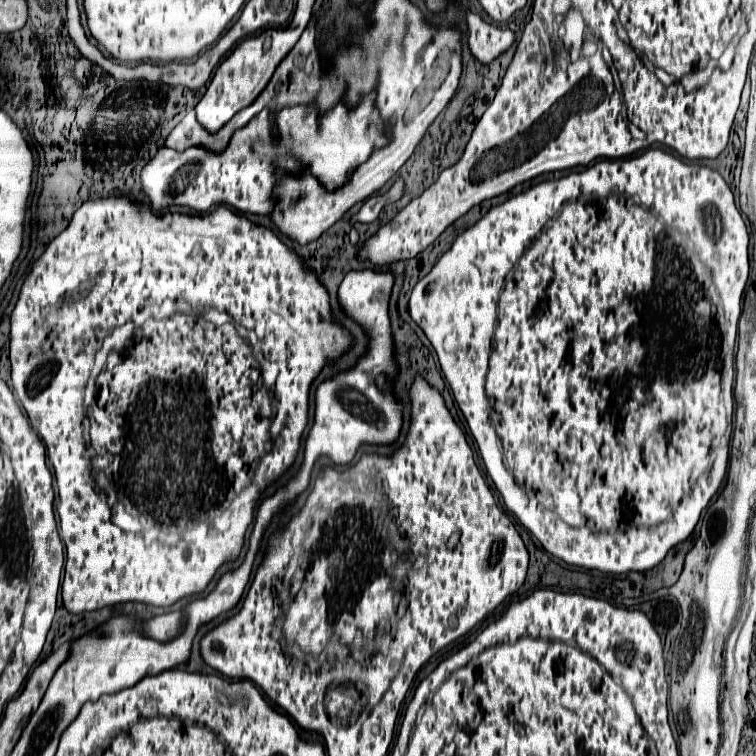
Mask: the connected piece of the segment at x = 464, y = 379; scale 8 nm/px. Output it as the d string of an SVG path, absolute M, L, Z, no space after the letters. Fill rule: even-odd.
M651 148L651 150L645 150L645 152L643 152L643 154L639 154L639 156L633 156L633 158L622 158L622 159L605 159L605 160L601 160L601 162L597 162L597 164L593 164L593 166L589 166L589 168L585 168L585 170L583 170L583 172L573 172L573 174L569 174L569 176L565 176L565 178L559 178L559 180L547 180L547 182L541 182L541 184L537 184L537 186L533 186L533 188L529 188L529 190L527 190L527 192L521 192L521 194L517 194L517 196L513 196L513 198L509 198L509 200L507 200L507 202L503 202L503 204L497 204L497 206L493 206L493 208L491 208L491 210L489 210L489 212L487 212L487 214L485 214L485 216L483 216L483 218L481 218L481 220L479 220L479 222L475 222L475 224L473 224L473 226L471 226L471 228L467 228L467 230L465 230L465 232L463 232L463 234L461 234L461 236L457 236L457 240L455 240L455 242L453 242L453 246L451 246L451 248L449 248L449 250L447 250L447 252L445 252L445 254L443 254L443 256L441 256L441 258L439 258L439 262L437 262L437 264L435 264L435 266L433 266L433 270L431 270L431 272L429 272L429 274L427 274L427 276L425 276L425 278L421 278L421 280L419 280L419 282L417 282L417 284L415 284L415 288L413 288L413 294L411 294L411 300L409 300L409 312L411 312L411 318L413 318L413 320L415 320L415 322L417 322L417 324L419 324L419 328L421 328L421 330L423 330L423 332L425 332L425 336L427 336L427 338L429 338L429 342L431 342L431 346L433 346L433 348L435 348L435 352L437 352L437 358L439 358L439 364L441 364L441 372L443 372L443 376L445 376L445 380L447 380L447 384L449 384L449 386L451 386L451 392L453 392L453 398L455 398L455 402L457 402L457 406L459 406L459 408L461 408L461 412L463 412L463 416L465 416L465 420L467 420L467 424L469 424L469 430L471 430L471 436L473 436L473 438L475 438L475 442L477 442L477 446L479 446L479 452L481 452L481 458L483 458L483 462L485 462L485 468L487 468L487 474L489 474L489 476L491 476L491 480L493 480L493 484L495 484L495 486L497 486L497 490L499 490L499 494L501 494L501 496L502 496L502 499L503 499L503 502L504 502L504 504L505 504L505 506L507 506L507 510L511 510L511 512L513 512L513 514L515 514L515 516L517 516L517 520L519 520L519 522L521 522L521 524L523 524L523 526L525 526L525 528L527 528L527 530L529 530L529 532L531 532L531 534L533 534L533 536L535 536L535 538L537 538L537 540L539 540L539 542L541 542L541 546L543 546L543 548L545 548L545 550L547 550L547 552L549 552L549 554L553 554L553 556L557 556L557 558L559 558L559 560L563 560L563 562L567 562L567 564L573 564L573 566L579 566L579 568L587 568L587 570L599 570L599 572L607 572L607 574L625 574L625 572L645 572L645 570L651 570L651 568L655 568L655 566L657 566L657 564L659 564L659 562L663 562L663 558L665 558L665 556L667 556L667 552L669 552L669 550L671 550L671 548L675 548L675 546L677 546L677 544L681 544L681 542L685 542L685 540L687 540L687 538L689 538L689 536L691 536L691 532L693 532L693 530L695 530L695 526L697 526L697 522L699 522L699 516L701 516L701 512L703 512L703 510L705 510L705 506L707 506L707 504L709 504L709 500L711 500L711 498L713 498L713 496L715 496L715 494L717 494L717 490L719 490L719 488L721 488L721 482L723 482L723 480L725 480L725 474L727 474L727 458L729 458L729 454L727 454L727 452L725 452L725 450L723 450L723 454L719 454L719 452L717 452L717 442L719 442L719 440L721 440L721 438L723 438L723 436L725 436L725 432L727 432L727 410L725 410L725 398L723 398L723 384L721 384L721 380L723 380L723 376L735 376L735 338L737 338L737 320L739 320L739 316L741 316L741 308L743 308L743 290L745 290L745 284L747 284L747 278L749 278L749 232L747 232L747 226L745 226L745 220L743 220L743 216L741 216L741 212L739 212L739 208L737 208L737 206L735 206L735 200L733 200L733 192L731 192L731 188L729 188L729 184L727 184L727 182L725 182L725 180L723 180L723 176L721 176L721 174L719 174L719 172L717 172L717 170L711 170L711 168L707 168L707 166L699 166L699 164L687 164L687 162L683 162L683 160L679 160L679 158L677 158L677 156L673 156L673 154L669 154L669 152L663 152L663 150L659 150L659 148L655 148L655 150L653 150L653 148ZM662 232L663 232L663 233L665 233L665 234L666 234L666 235L667 235L667 236L669 236L669 237L671 237L671 238L672 238L672 239L673 239L673 240L674 240L674 242L667 242L667 244L663 244L663 242L661 242L661 240L659 240L659 236L661 236L661 233L662 233ZM711 276L713 276L713 282L715 282L715 284L717 284L717 288L719 288L719 292L729 292L729 322L727 322L727 316L725 316L725 308L723 308L723 306L721 306L721 298L719 298L719 292L717 292L717 288L715 288L715 286L713 286L713 282L711 282Z

